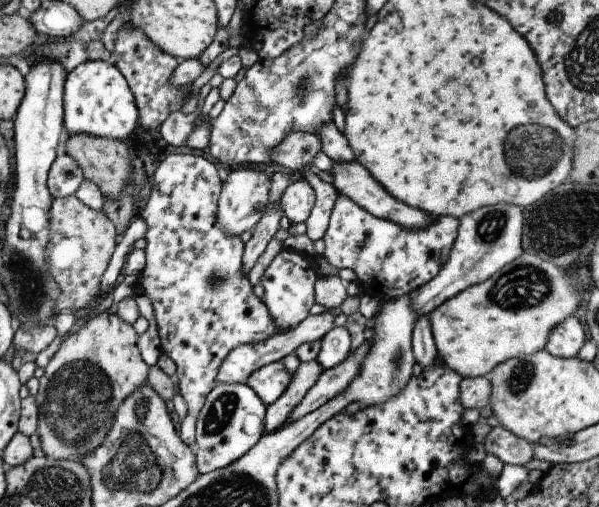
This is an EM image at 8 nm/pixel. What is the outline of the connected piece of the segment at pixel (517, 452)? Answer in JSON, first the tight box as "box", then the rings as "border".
{"box":[480,426,533,466],"border":[[[500,426],[490,428],[480,443],[486,454],[494,455],[504,464],[522,466],[533,457],[533,448],[529,442]]]}

